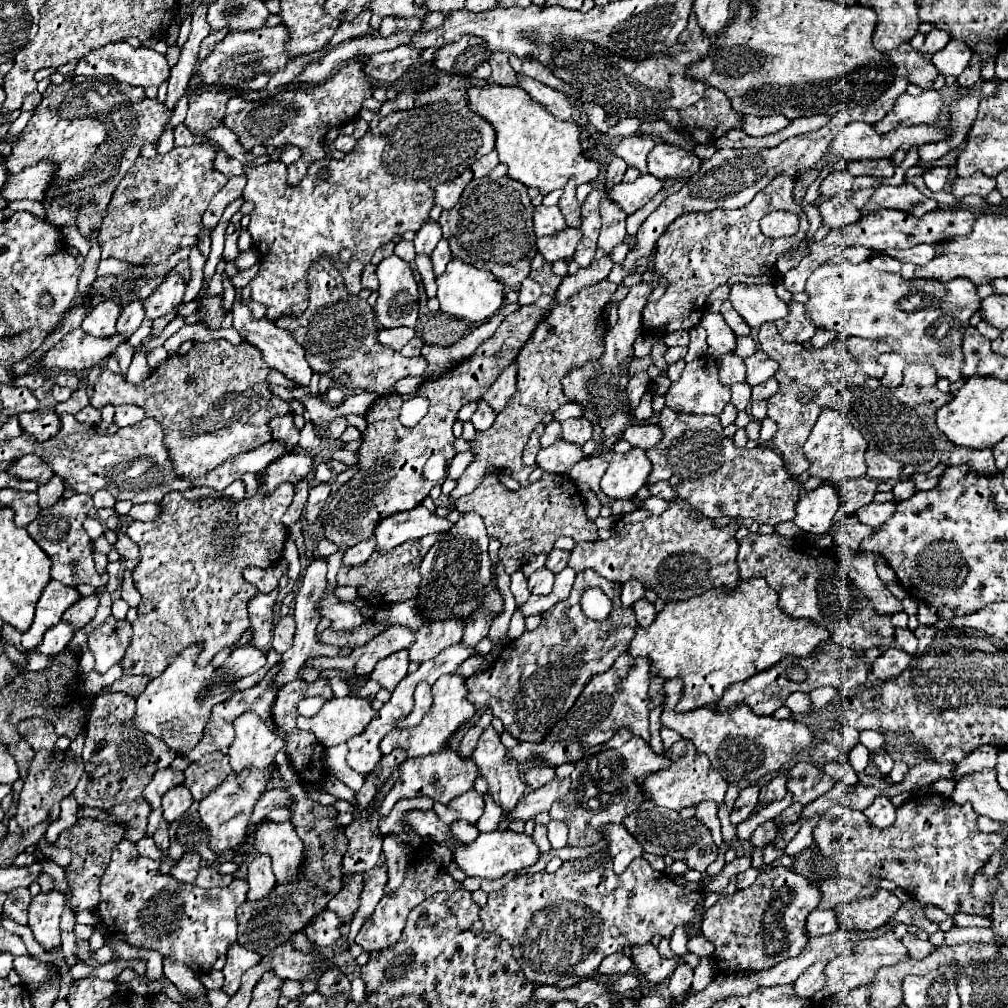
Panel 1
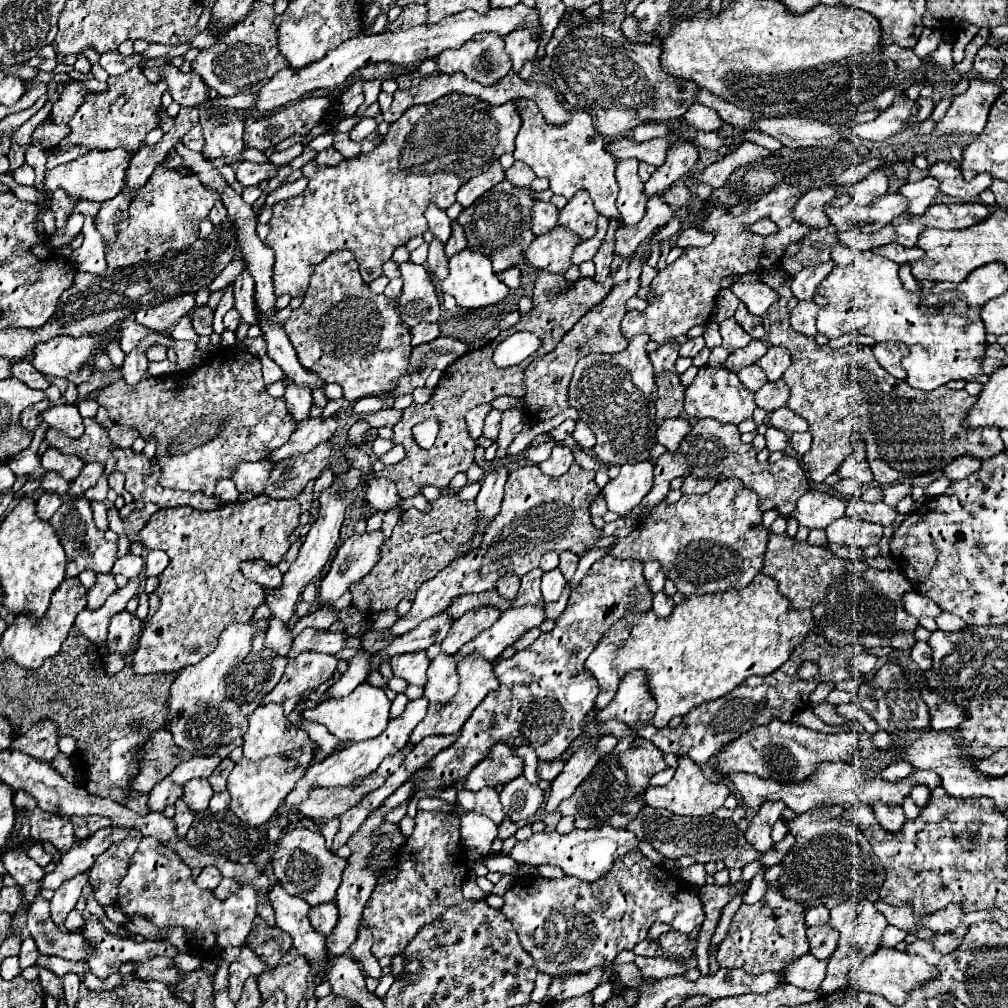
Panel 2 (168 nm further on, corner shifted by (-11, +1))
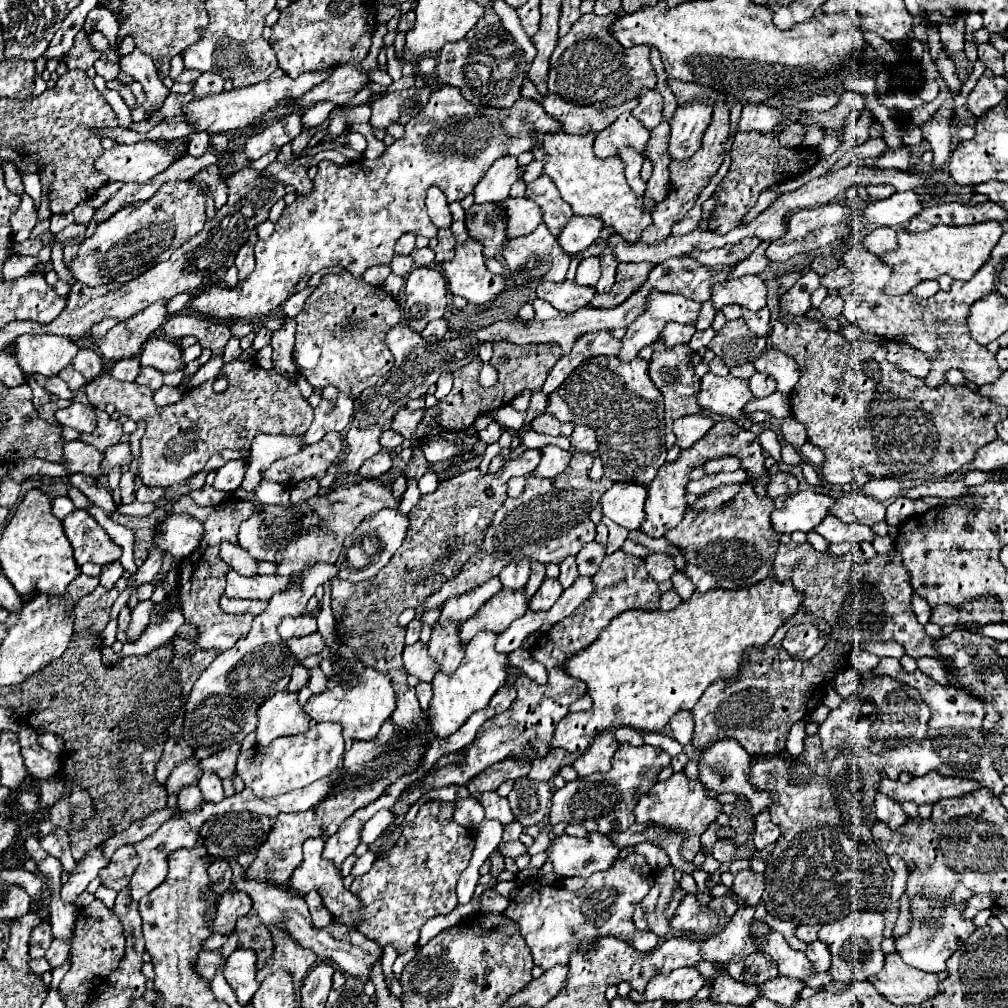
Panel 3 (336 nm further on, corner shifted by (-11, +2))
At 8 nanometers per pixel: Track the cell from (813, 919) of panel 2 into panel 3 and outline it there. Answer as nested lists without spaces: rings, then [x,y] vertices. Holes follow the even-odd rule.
[[[804,924],[796,930],[796,936],[802,940],[802,942],[812,942],[818,938],[818,930],[820,930],[822,924]]]

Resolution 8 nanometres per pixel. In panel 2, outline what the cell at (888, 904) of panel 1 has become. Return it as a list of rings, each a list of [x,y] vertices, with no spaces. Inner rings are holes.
[[[846,901],[842,905],[836,905],[830,911],[828,925],[840,933],[840,941],[838,941],[836,951],[828,959],[828,971],[826,971],[826,977],[824,977],[822,985],[820,985],[820,991],[824,995],[846,987],[850,969],[860,965],[872,953],[876,953],[876,949],[880,947],[880,939],[882,939],[882,933],[886,929],[888,921],[886,921],[886,917],[882,913],[876,911],[876,907],[870,901]]]

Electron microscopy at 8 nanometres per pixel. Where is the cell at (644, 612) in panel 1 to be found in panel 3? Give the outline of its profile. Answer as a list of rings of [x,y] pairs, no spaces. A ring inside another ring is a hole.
[[[670,590],[666,594],[662,594],[660,598],[660,610],[674,610],[678,604],[680,604],[680,596],[676,594],[676,590]]]

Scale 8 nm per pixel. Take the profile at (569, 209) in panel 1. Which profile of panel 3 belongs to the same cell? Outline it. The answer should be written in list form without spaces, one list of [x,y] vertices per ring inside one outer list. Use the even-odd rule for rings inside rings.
[[[572,216],[570,222],[558,234],[558,244],[570,256],[586,250],[600,234],[604,222],[600,216]]]

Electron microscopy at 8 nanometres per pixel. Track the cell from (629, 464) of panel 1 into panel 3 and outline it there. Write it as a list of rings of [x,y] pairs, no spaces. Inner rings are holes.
[[[616,482],[600,502],[606,518],[624,526],[626,530],[636,530],[644,520],[644,500],[646,500],[644,484]]]

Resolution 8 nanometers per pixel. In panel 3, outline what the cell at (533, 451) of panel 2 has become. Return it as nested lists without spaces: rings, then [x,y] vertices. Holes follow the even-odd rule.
[[[524,450],[508,460],[496,474],[482,476],[476,468],[440,480],[436,492],[426,494],[408,512],[408,532],[402,546],[392,560],[370,580],[352,584],[332,578],[332,610],[340,640],[354,650],[354,654],[370,664],[374,670],[386,672],[392,678],[396,692],[396,710],[392,722],[398,734],[418,734],[426,728],[424,710],[416,698],[414,688],[406,684],[408,674],[402,666],[406,628],[396,624],[396,618],[406,608],[418,608],[428,592],[436,592],[444,580],[452,578],[462,564],[476,552],[484,538],[484,528],[492,522],[494,512],[506,500],[506,480],[532,472],[540,462],[540,450]]]

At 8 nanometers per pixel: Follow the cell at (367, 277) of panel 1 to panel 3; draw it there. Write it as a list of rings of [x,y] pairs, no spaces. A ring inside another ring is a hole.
[[[394,256],[390,268],[392,268],[392,272],[394,272],[396,276],[402,276],[402,278],[404,278],[404,276],[414,268],[414,262],[412,262],[410,256]]]

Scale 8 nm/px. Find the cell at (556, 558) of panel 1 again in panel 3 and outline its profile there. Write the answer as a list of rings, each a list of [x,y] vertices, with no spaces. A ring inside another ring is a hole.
[[[568,556],[566,560],[560,562],[560,576],[558,576],[558,580],[560,580],[560,584],[564,588],[568,588],[568,586],[572,586],[572,582],[576,578],[578,578],[578,572],[576,572],[576,556]]]

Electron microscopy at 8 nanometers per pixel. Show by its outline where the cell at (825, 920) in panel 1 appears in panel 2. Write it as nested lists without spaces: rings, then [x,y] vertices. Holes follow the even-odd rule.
[[[818,925],[818,927],[810,927],[806,931],[808,943],[810,943],[810,953],[820,959],[826,961],[838,943],[838,933],[834,933],[834,929],[830,929],[830,925]]]

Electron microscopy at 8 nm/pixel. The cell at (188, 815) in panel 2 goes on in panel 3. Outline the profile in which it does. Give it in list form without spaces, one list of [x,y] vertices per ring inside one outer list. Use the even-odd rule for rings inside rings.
[[[196,786],[184,788],[184,792],[178,794],[178,810],[180,812],[194,812],[200,802],[202,802],[202,796]]]

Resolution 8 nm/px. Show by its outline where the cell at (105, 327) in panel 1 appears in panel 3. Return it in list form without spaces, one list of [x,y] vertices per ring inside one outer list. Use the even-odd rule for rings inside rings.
[[[150,336],[142,344],[138,358],[144,366],[152,366],[160,372],[172,372],[184,368],[180,356],[182,356],[180,348],[166,336]]]

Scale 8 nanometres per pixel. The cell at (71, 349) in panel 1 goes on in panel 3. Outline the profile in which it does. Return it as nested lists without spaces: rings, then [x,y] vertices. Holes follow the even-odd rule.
[[[24,334],[16,340],[14,356],[24,374],[38,372],[42,376],[56,376],[76,356],[78,344],[64,336],[30,336]]]

